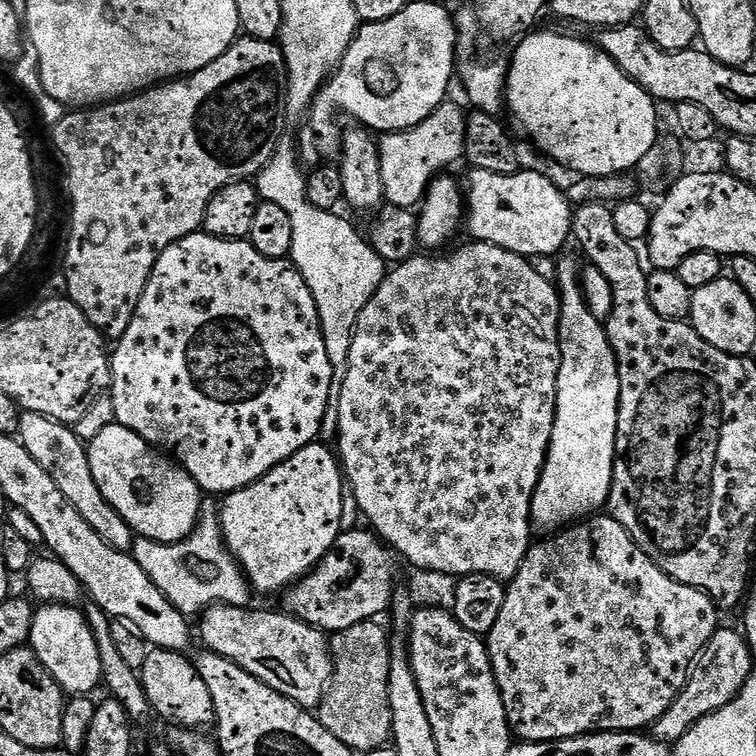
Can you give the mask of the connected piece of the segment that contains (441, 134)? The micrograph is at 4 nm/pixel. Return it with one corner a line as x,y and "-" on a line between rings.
456,104
438,105
416,128
390,132
379,137
382,158
384,199
395,208
415,209
428,192
428,185
441,175
443,168
461,162
466,138
466,112

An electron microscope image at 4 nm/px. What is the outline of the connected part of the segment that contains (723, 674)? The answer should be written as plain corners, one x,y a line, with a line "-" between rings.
717,627
702,653
704,668
697,667
694,674
689,675
684,691
678,694
670,710
666,710
666,714
656,720
654,735
657,740
662,740
669,746
675,745
676,741
684,737
686,730
706,718
706,714
714,714
714,710
722,710
722,706
729,704
742,690
749,676
753,675
754,653
749,650
747,639
737,629
736,632
732,628

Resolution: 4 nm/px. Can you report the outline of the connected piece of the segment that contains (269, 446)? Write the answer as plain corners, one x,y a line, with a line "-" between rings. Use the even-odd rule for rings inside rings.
203,230
192,232
186,238
174,242
160,255
146,282
146,290
134,310
130,326
126,326
126,334
122,334
122,338
115,341
111,349
110,367
110,395
114,402
116,423
134,430
134,434
141,436
153,448
174,458
175,463
185,468
197,486
208,494
227,494
250,486
274,466
284,464
286,458
290,458
307,444
317,443
324,426
324,415
334,396
330,354
326,354
318,306
314,302
314,294
310,294
310,286
306,286
295,264
258,254
258,250
247,238
223,240
221,236
211,236

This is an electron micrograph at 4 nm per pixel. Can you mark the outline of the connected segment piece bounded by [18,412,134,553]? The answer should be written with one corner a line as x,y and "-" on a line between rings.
24,412
20,418
18,439
30,454
30,458
34,458
34,462
38,462
38,466
42,466
42,470
46,470
50,478
54,478
54,486
62,490
66,502
70,502
70,506
74,506
74,510
78,510
78,514
86,518
90,530
94,530
94,534
98,534
98,538
102,538
106,546
119,552
131,553
134,543
133,530
122,518
122,514
118,514
118,510
114,510
114,506
106,502
102,490
98,490
98,482
94,482
94,474
90,470
85,441
78,438
75,427
37,412

